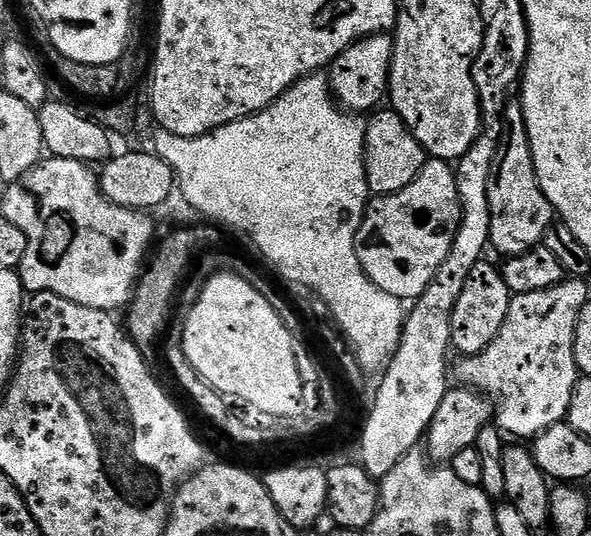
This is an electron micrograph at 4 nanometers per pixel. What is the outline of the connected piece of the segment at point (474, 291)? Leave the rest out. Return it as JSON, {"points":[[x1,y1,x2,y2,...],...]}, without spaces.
{"points":[[491,260,474,264,474,268,470,268,470,276,466,276,462,296,458,296,458,304,454,304,454,316,450,324,451,349,455,353,457,350,457,355,460,356,482,353,490,340,498,336,513,297,513,292,504,279,504,271,499,265,495,266]]}

